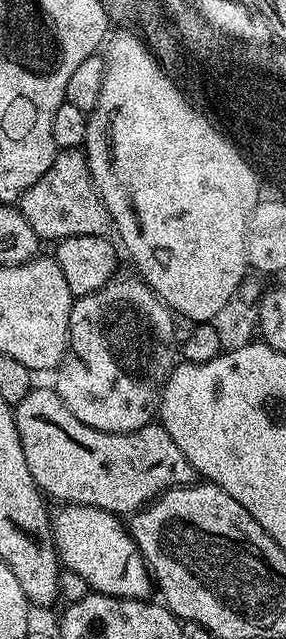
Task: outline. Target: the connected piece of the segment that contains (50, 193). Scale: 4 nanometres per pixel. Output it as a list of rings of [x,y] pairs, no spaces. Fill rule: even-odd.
[[[58,149],[51,168],[47,168],[47,172],[43,172],[43,176],[39,176],[39,180],[35,180],[31,188],[20,191],[19,198],[21,198],[21,202],[19,201],[21,215],[27,220],[27,224],[31,224],[31,228],[35,228],[38,238],[42,240],[48,240],[48,238],[60,240],[71,236],[105,236],[110,233],[109,213],[99,196],[97,185],[93,183],[91,168],[89,161],[85,158],[84,149]]]

